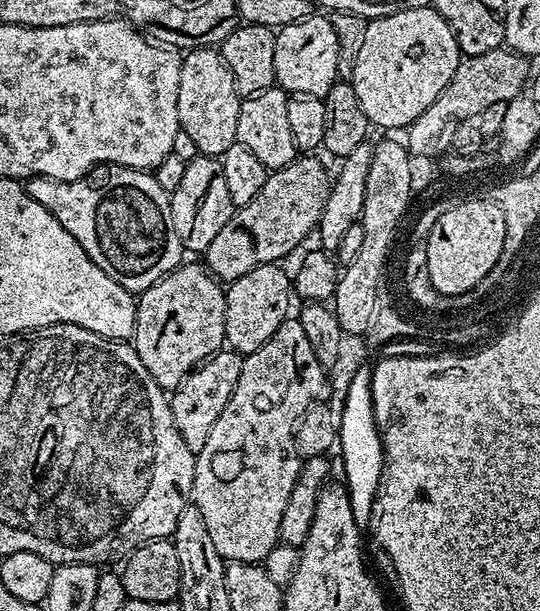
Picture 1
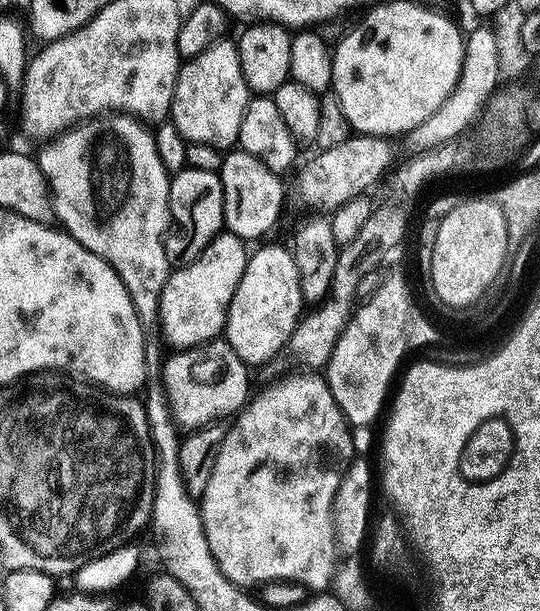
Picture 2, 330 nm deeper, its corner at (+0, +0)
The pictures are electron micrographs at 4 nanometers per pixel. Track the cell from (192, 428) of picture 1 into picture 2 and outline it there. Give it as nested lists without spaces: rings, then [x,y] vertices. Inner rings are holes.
[[[215,338],[205,340],[203,343],[194,344],[191,347],[181,347],[172,357],[165,359],[162,364],[162,383],[164,385],[164,397],[168,400],[168,409],[172,412],[173,421],[181,429],[195,430],[213,420],[224,418],[227,412],[235,413],[245,407],[249,399],[248,372],[249,365],[242,363],[238,354],[228,344],[227,339]]]

